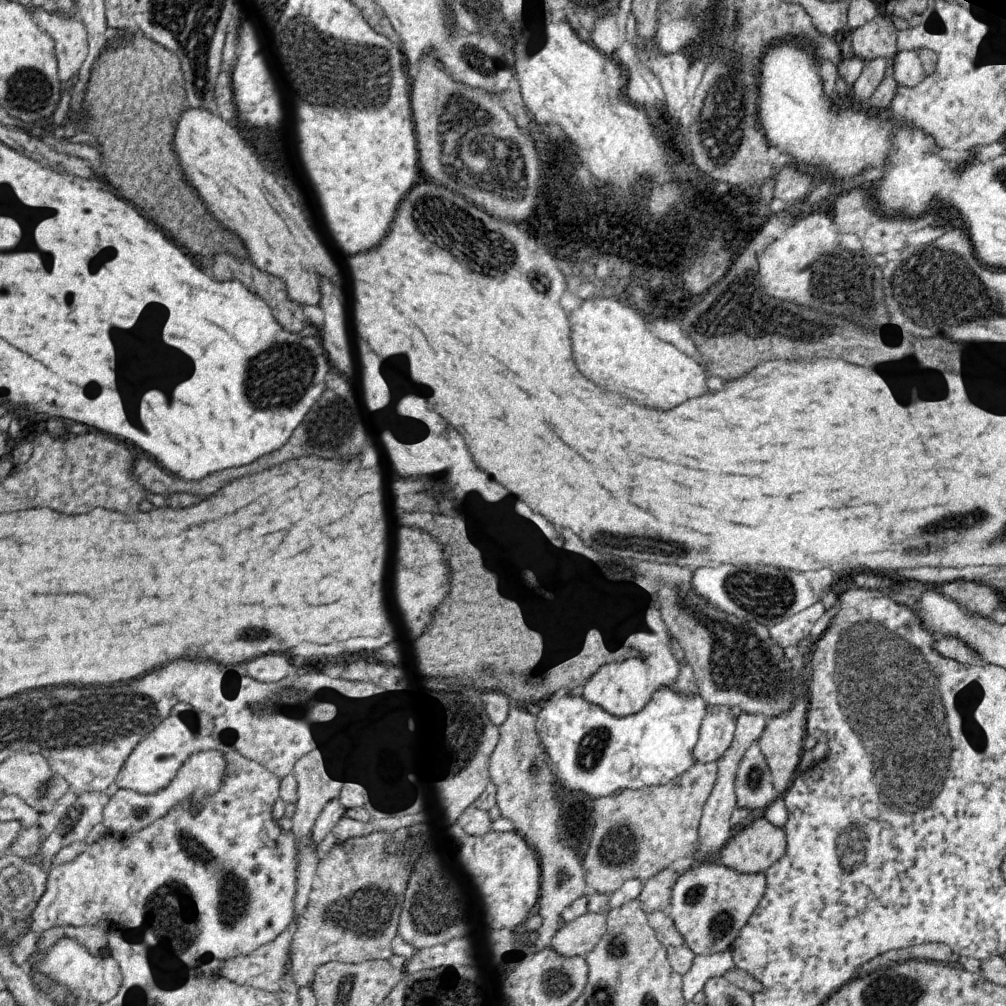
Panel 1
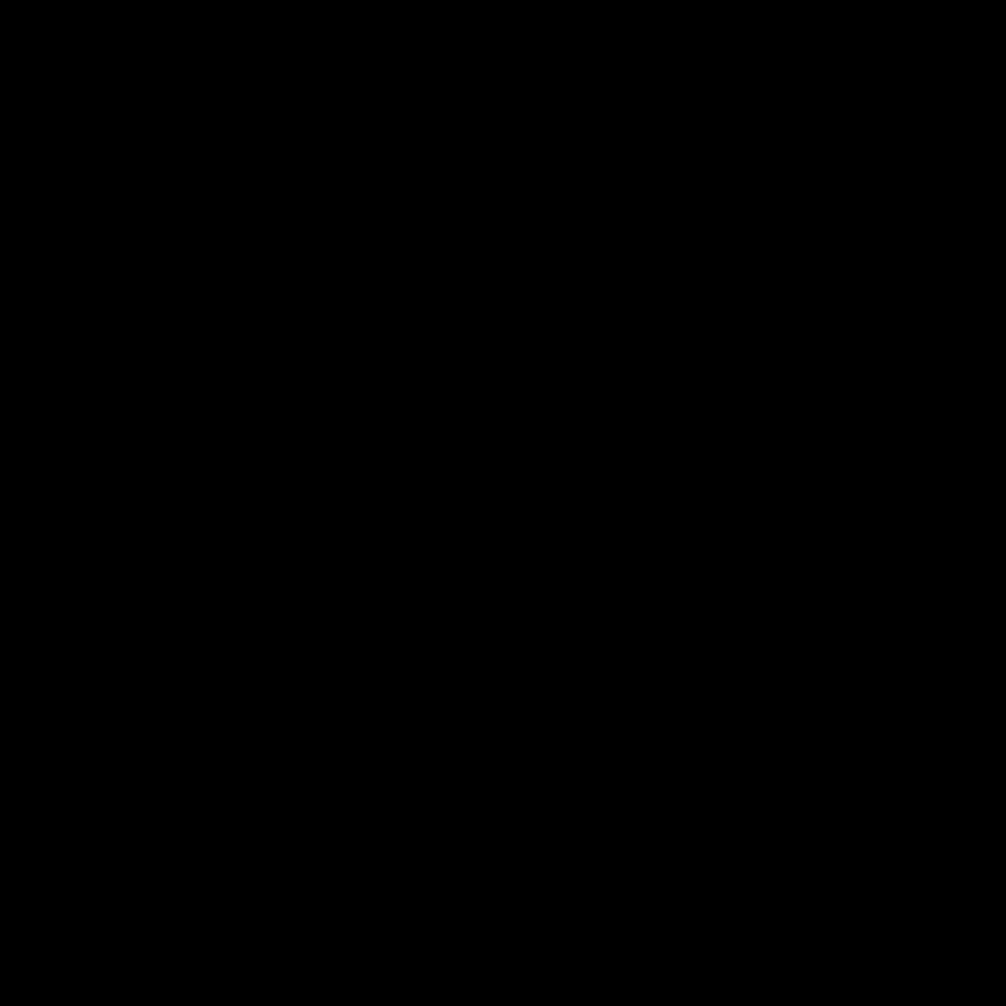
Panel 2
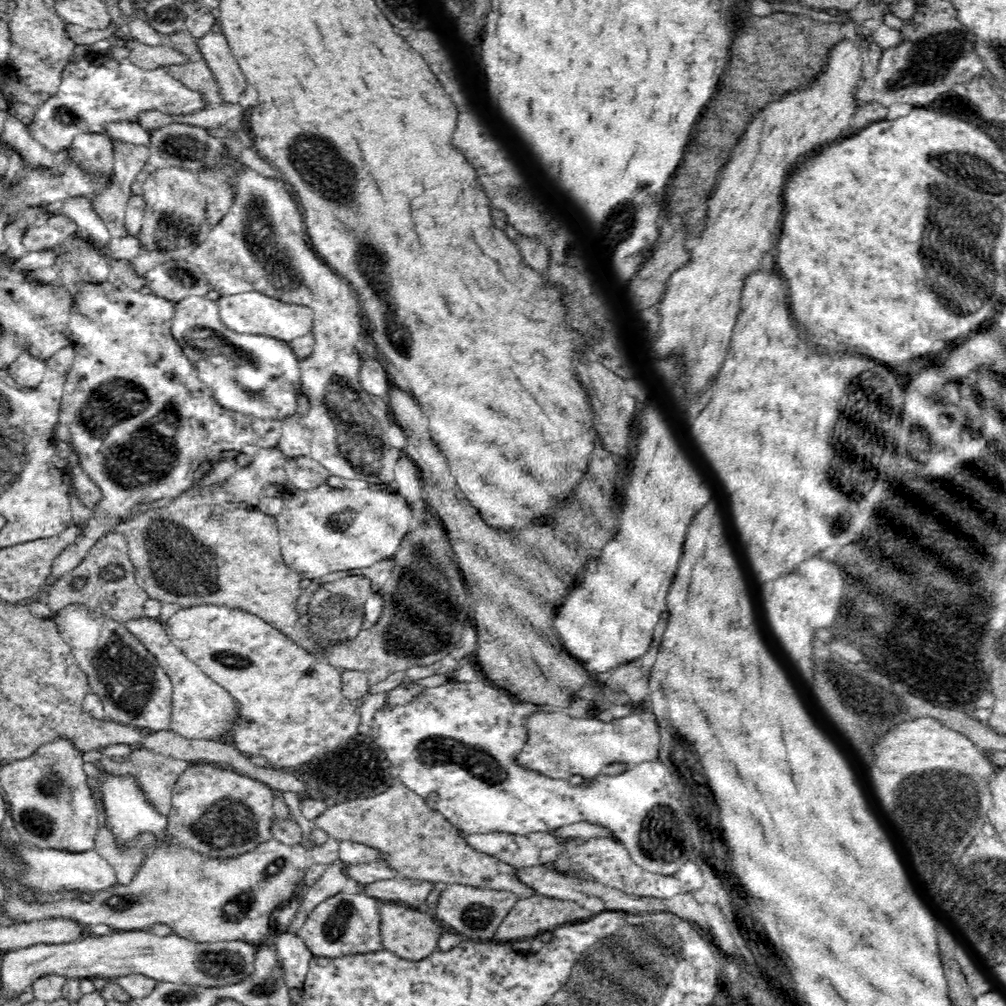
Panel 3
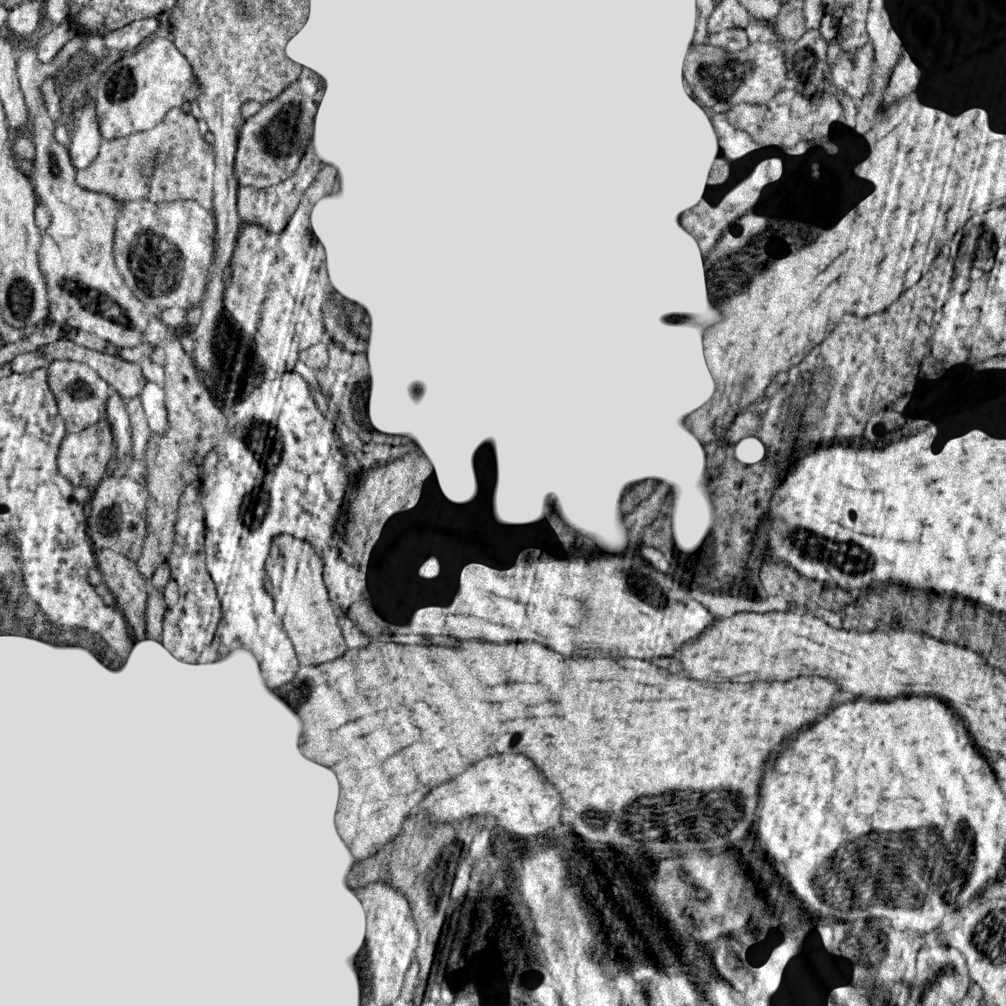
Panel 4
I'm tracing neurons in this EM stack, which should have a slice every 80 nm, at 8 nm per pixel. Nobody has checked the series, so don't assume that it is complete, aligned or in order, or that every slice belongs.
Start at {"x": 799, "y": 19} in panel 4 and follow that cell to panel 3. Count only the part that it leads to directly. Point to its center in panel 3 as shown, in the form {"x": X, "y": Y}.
{"x": 130, "y": 158}

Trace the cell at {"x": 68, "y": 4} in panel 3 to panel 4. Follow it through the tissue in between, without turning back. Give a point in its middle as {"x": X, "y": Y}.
{"x": 883, "y": 27}

